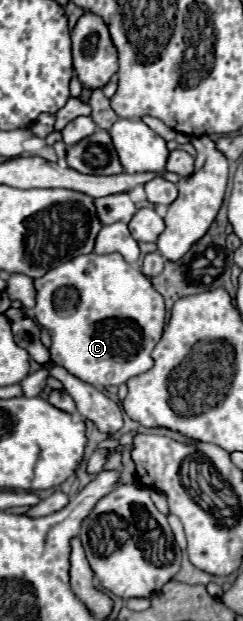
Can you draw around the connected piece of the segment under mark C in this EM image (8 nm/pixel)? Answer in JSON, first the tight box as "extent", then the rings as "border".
{"extent":[34,253,166,389],"border":[[[120,253],[110,255],[78,255],[44,277],[34,281],[38,297],[34,307],[34,319],[48,329],[52,337],[50,345],[50,363],[64,367],[74,377],[90,383],[98,389],[110,385],[122,385],[130,377],[148,371],[154,365],[150,357],[152,349],[162,337],[166,323],[166,307],[162,295],[154,289],[152,281],[132,263],[126,263]]]}

